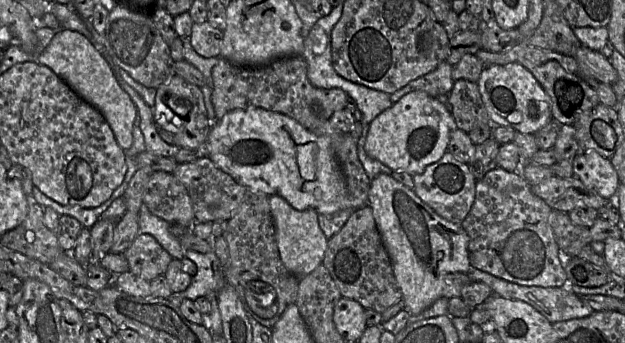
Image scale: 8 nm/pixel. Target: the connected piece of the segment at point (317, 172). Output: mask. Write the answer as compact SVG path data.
M262 108L236 109L230 111L221 119L212 122L212 127L207 136L206 144L208 149L207 157L210 158L217 168L230 175L239 185L245 187L247 192L261 192L268 196L278 195L284 198L292 208L298 211L313 208L318 214L332 214L342 209L349 208L349 194L345 177L333 153L329 138L316 135L313 131L305 128L296 120L284 114L268 111Z

